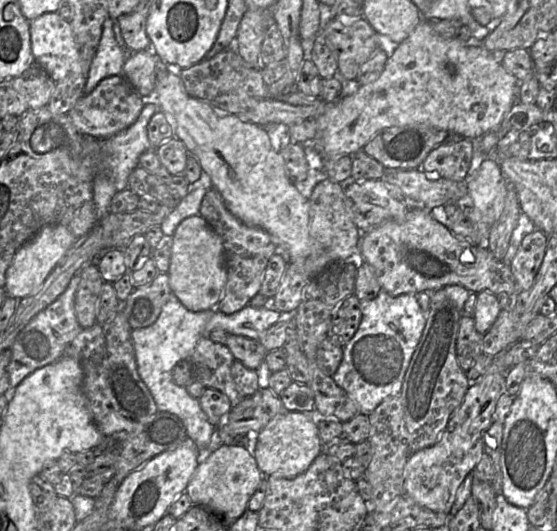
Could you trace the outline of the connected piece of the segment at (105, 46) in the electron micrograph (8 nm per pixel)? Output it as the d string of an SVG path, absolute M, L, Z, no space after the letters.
M110 17L103 24L101 39L91 63L83 95L92 92L103 79L122 74L126 58L124 49L116 41L113 24L114 20Z

